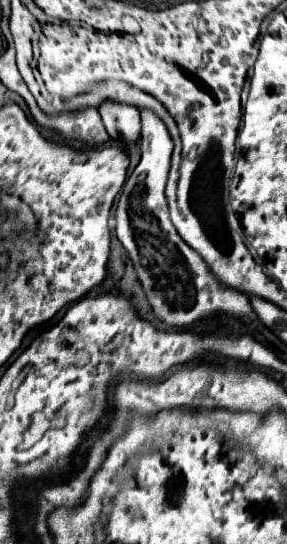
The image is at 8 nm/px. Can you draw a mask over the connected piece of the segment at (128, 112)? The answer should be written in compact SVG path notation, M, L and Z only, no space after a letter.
M107 101L99 107L99 113L101 113L105 129L113 141L133 145L141 139L141 121L139 121L141 117L135 107Z

